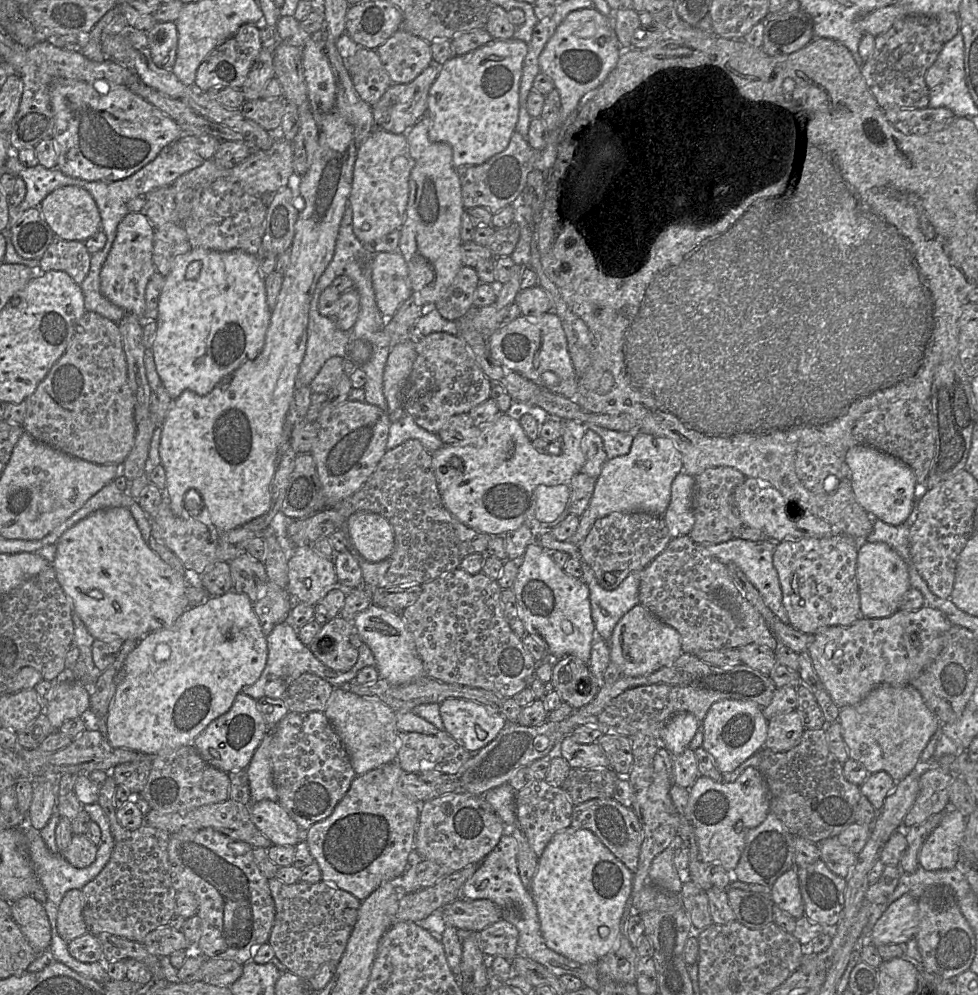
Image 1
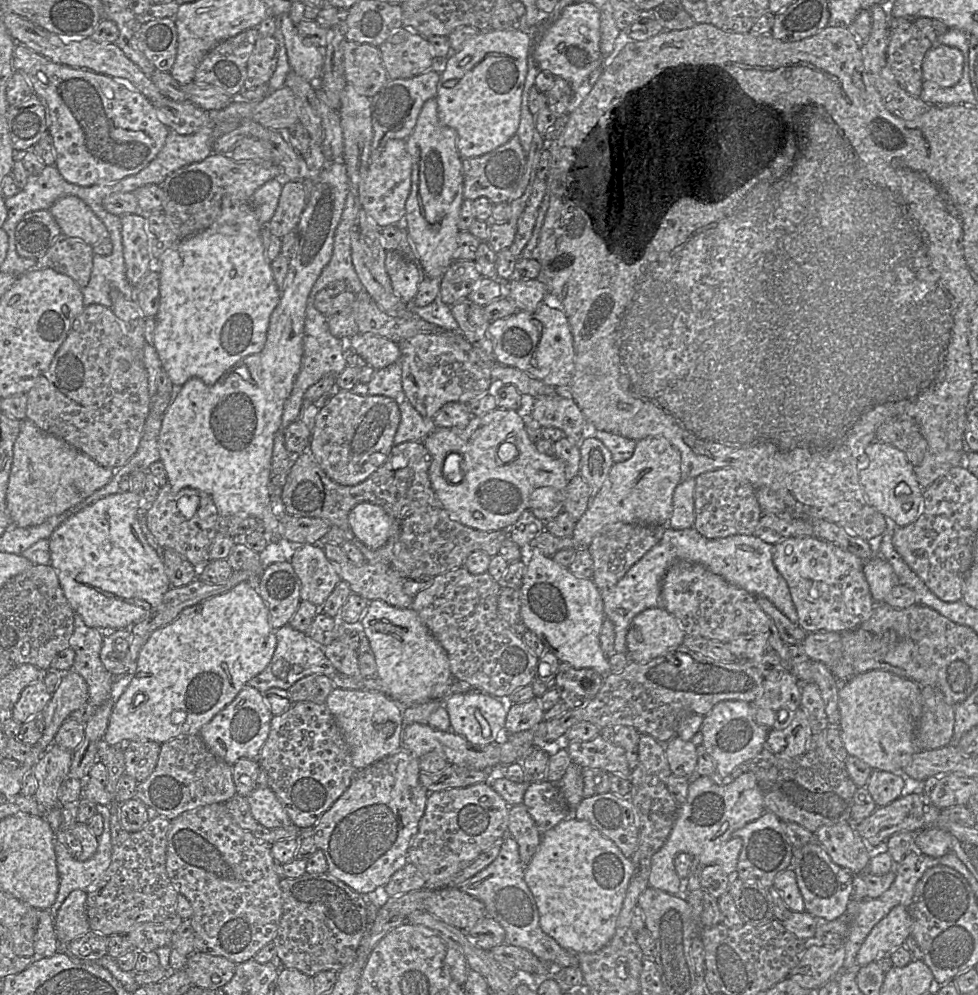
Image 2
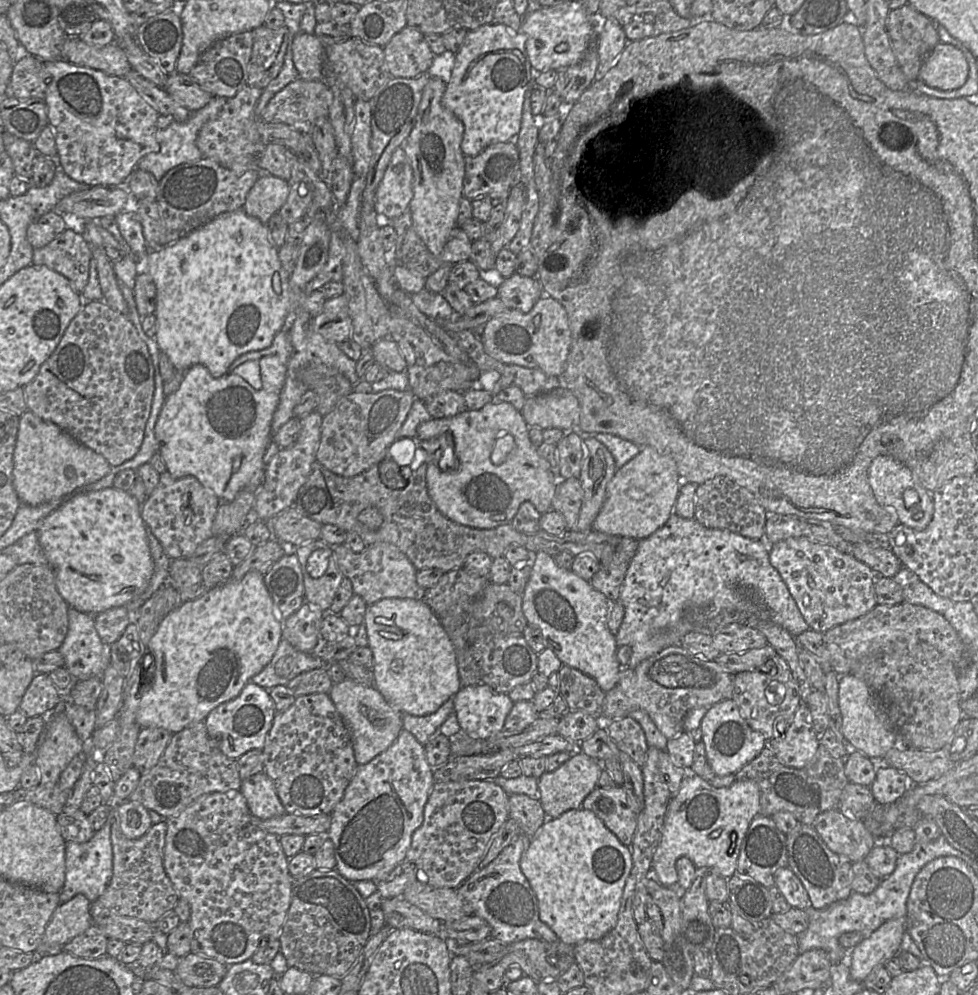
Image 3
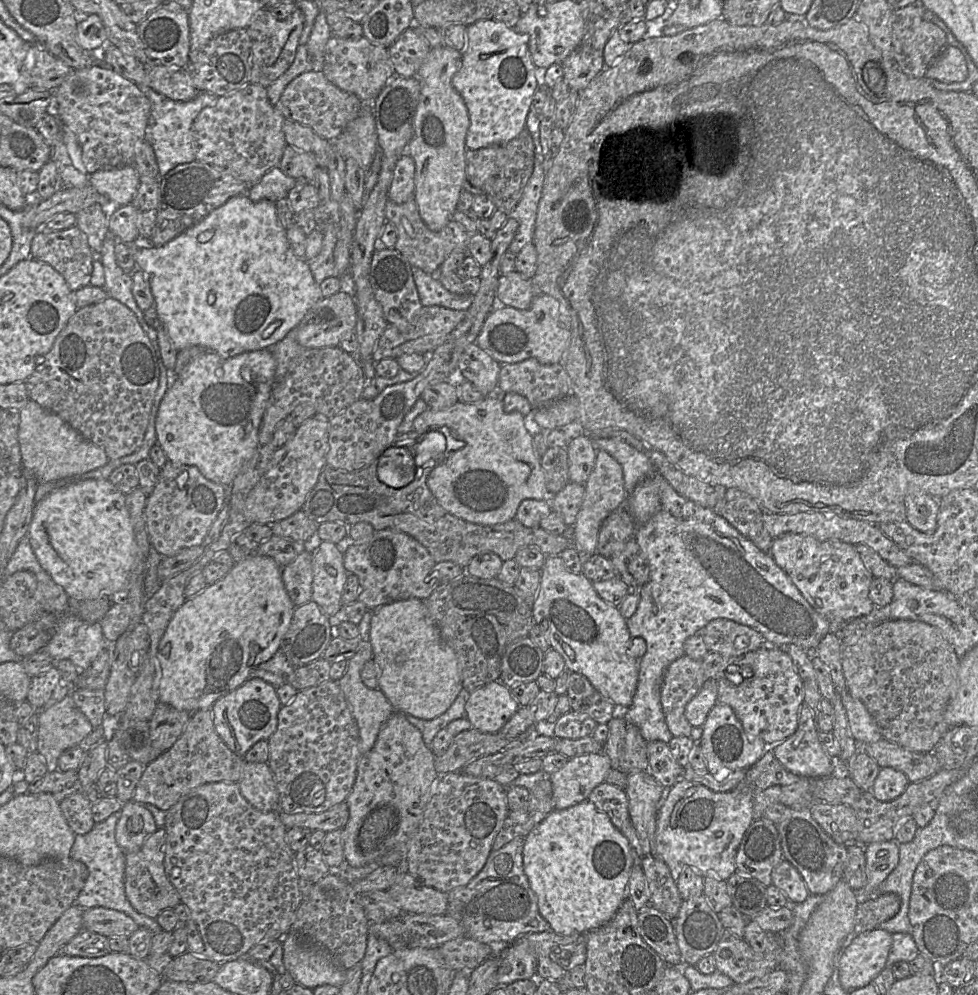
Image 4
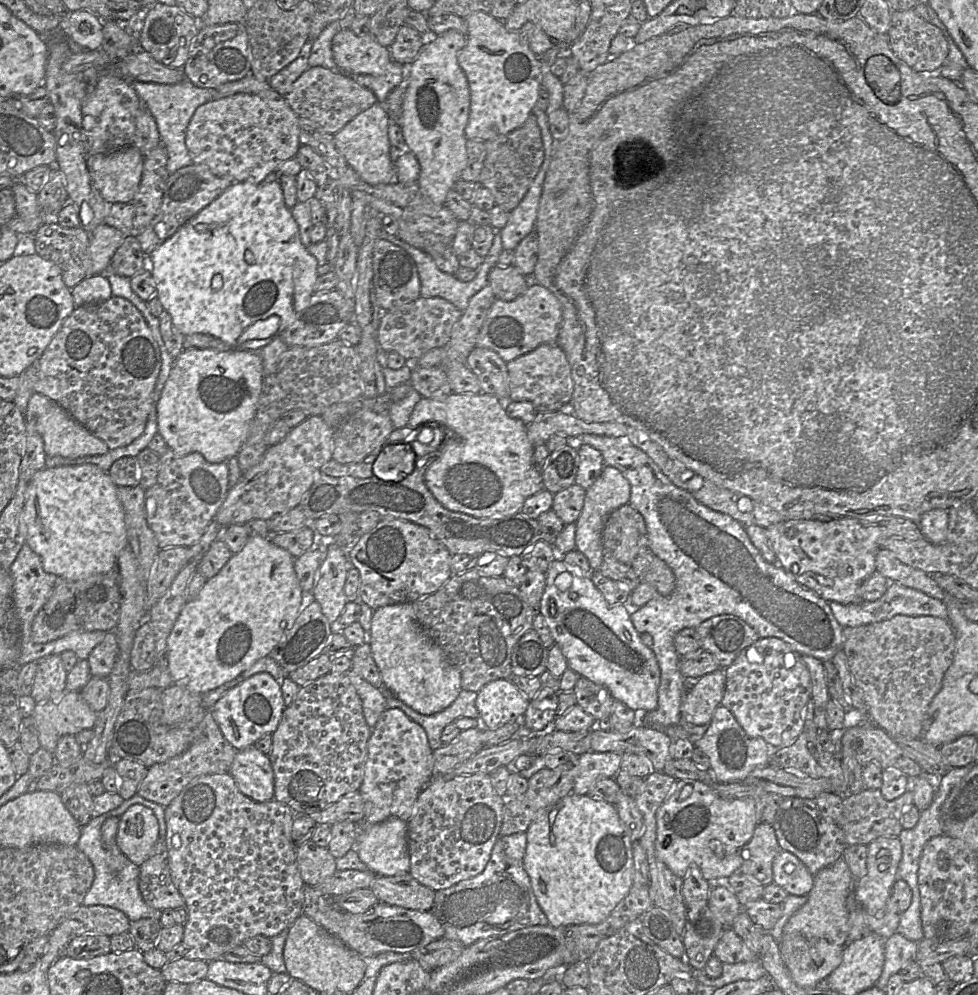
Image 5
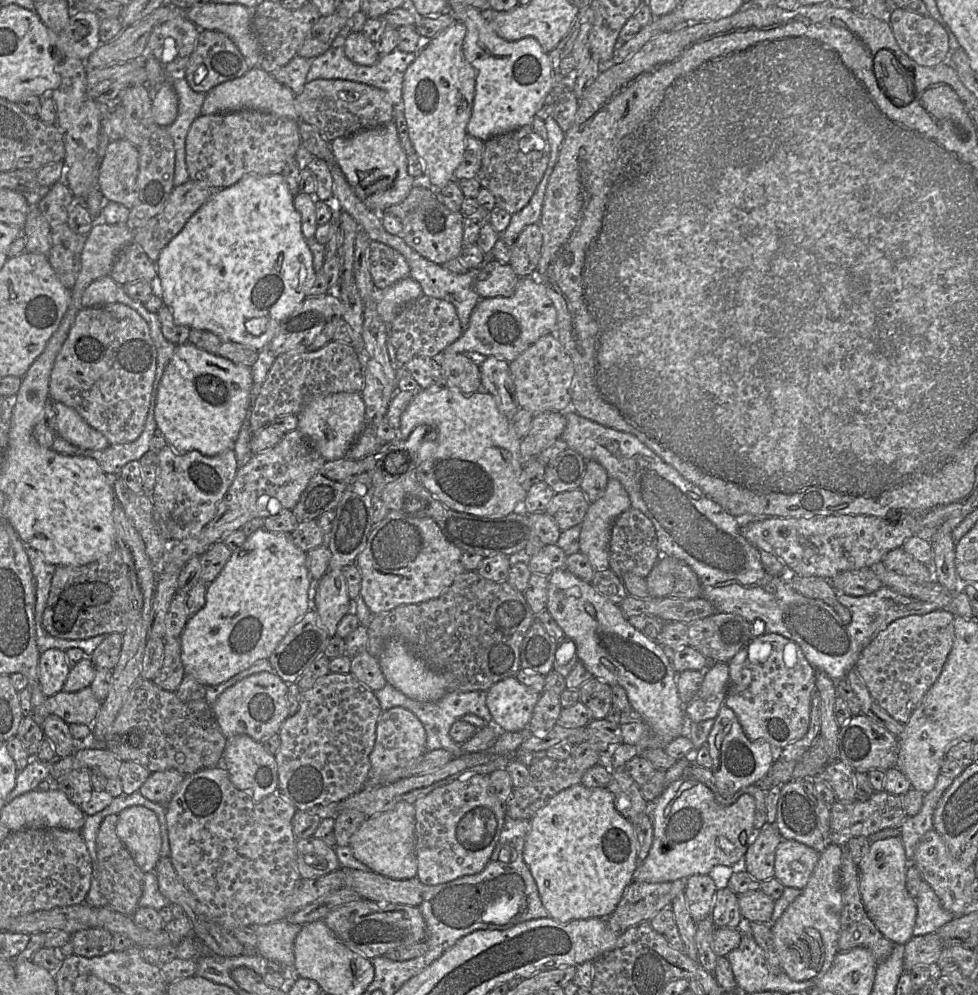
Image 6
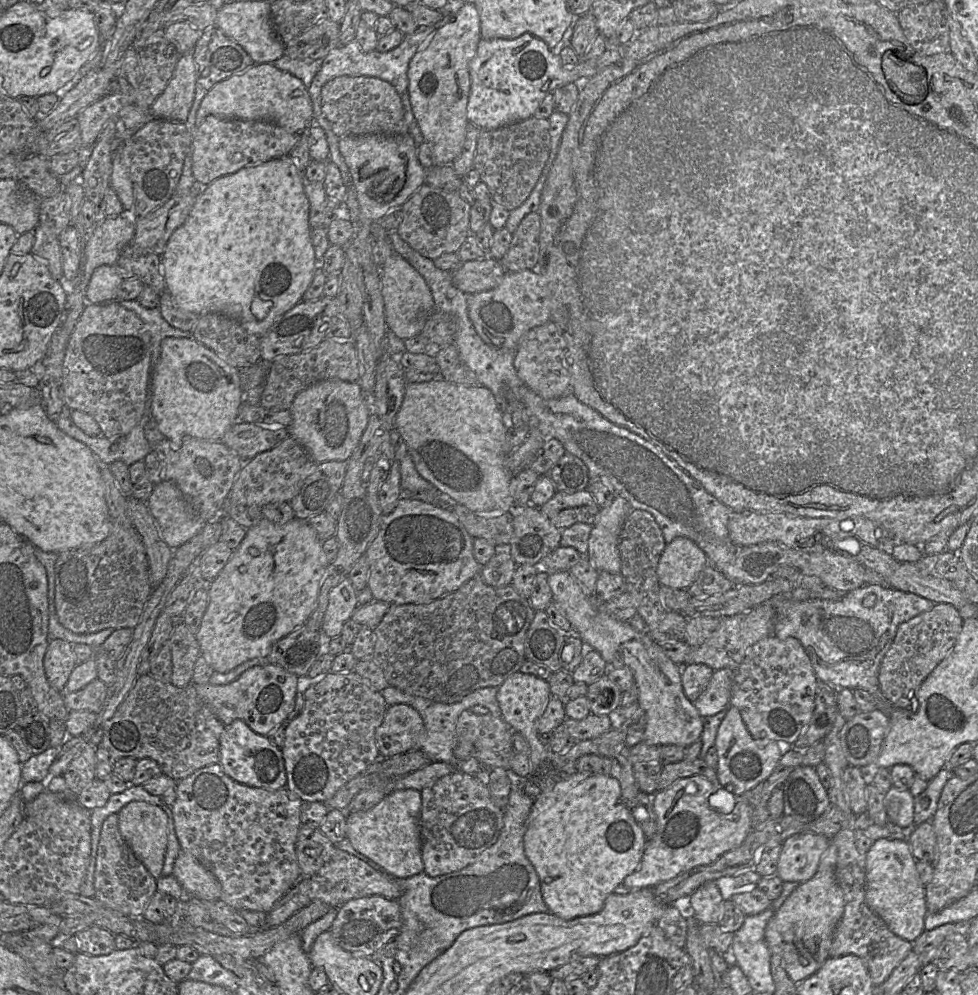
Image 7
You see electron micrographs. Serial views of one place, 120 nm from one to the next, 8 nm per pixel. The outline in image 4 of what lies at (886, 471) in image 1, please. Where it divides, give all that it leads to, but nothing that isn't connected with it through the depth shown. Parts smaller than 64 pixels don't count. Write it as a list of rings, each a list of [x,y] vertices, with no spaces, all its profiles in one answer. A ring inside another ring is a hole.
[[[928,494],[905,497],[906,521],[922,533],[933,533],[937,527],[939,500]]]

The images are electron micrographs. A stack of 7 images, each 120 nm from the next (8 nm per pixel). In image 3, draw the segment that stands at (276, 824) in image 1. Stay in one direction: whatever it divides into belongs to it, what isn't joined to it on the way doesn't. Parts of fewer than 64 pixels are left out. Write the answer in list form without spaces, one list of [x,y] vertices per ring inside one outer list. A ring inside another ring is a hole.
[[[265,772],[242,780],[239,791],[244,796],[254,818],[267,820],[286,813],[274,783]]]

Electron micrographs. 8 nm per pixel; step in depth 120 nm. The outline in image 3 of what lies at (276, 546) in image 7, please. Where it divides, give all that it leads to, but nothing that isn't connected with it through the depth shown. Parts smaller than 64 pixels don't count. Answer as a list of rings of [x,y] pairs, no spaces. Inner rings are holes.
[[[253,570],[240,580],[228,580],[202,596],[172,610],[159,624],[149,641],[155,659],[153,680],[142,688],[136,720],[142,728],[159,727],[172,734],[188,725],[204,721],[220,704],[239,695],[250,679],[271,661],[282,638],[279,619],[264,583],[264,575]]]

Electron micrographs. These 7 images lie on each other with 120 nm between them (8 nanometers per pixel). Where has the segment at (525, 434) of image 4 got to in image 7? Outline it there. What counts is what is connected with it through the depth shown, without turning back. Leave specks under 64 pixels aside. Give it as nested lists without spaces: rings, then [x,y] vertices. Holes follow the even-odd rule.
[[[435,378],[428,382],[421,383],[406,383],[405,395],[399,411],[395,417],[395,428],[398,430],[401,438],[405,442],[409,455],[418,473],[435,488],[442,493],[448,495],[458,504],[465,506],[475,515],[484,518],[499,517],[505,513],[509,513],[509,509],[514,504],[510,494],[510,483],[512,476],[506,468],[506,459],[509,454],[506,454],[506,419],[493,393],[484,386],[465,386],[453,382],[448,382],[442,378]]]

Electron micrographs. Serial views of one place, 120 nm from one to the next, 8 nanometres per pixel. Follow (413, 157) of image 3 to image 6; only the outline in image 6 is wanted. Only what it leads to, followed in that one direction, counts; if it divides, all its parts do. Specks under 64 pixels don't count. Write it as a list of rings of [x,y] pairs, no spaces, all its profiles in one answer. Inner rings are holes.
[[[455,21],[420,50],[418,57],[409,65],[404,74],[402,102],[408,135],[415,153],[424,161],[424,174],[428,176],[431,183],[429,189],[441,189],[453,180],[454,171],[463,159],[466,128],[472,113],[475,94],[475,70],[463,54],[466,31],[463,23]]]

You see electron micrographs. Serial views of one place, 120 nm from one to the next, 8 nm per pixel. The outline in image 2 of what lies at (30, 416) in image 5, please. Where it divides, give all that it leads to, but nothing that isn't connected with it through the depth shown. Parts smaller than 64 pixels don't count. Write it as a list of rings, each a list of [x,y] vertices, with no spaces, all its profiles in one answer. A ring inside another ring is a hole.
[[[31,420],[20,423],[20,433],[14,443],[12,466],[6,492],[6,503],[12,522],[19,527],[40,525],[79,504],[98,489],[107,485],[113,469],[105,468],[61,438],[39,429]]]

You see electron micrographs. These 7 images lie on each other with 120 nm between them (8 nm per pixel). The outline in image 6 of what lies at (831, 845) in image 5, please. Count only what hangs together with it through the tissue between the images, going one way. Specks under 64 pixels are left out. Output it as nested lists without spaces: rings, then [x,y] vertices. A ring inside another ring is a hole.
[[[811,778],[794,779],[781,785],[774,823],[783,839],[795,840],[821,853],[831,844],[830,808],[817,797]]]

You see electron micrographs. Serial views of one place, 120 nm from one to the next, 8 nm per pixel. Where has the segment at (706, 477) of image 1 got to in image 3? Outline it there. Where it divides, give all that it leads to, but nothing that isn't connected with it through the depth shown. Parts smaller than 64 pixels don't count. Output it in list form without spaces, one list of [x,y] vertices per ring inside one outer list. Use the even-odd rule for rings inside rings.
[[[717,476],[697,486],[695,495],[696,519],[711,529],[729,530],[753,540],[764,540],[768,512],[745,487],[724,476]]]

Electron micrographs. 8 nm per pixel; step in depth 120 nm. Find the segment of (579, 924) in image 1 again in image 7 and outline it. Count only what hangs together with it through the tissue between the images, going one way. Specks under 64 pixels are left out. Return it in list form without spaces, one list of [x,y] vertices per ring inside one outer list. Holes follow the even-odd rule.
[[[578,771],[534,799],[523,836],[524,852],[539,877],[541,895],[548,912],[563,920],[601,911],[606,898],[638,867],[646,841],[622,798],[618,780],[610,775]]]

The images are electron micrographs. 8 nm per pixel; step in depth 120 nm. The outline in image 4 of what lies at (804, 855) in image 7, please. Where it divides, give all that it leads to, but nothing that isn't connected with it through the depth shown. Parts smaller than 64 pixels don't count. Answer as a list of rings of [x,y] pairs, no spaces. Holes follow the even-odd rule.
[[[786,859],[773,870],[772,884],[787,896],[790,904],[802,903],[811,895],[799,871]]]

